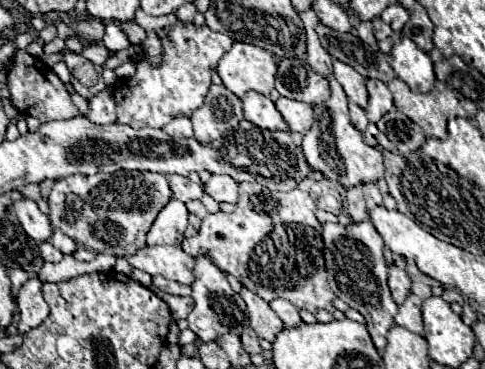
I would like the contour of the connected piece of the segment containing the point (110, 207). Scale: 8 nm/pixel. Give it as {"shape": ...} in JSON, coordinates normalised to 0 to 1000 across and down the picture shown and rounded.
{"shape":[[[241,463],[241,469],[200,469],[188,480],[138,480],[134,491],[113,491],[105,528],[97,534],[101,550],[101,599],[109,621],[130,626],[142,637],[163,669],[175,669],[196,686],[262,696],[274,691],[282,675],[299,664],[299,637],[311,621],[315,599],[324,593],[328,572],[353,545],[357,523],[348,512],[348,491],[332,469],[311,463]]]}

